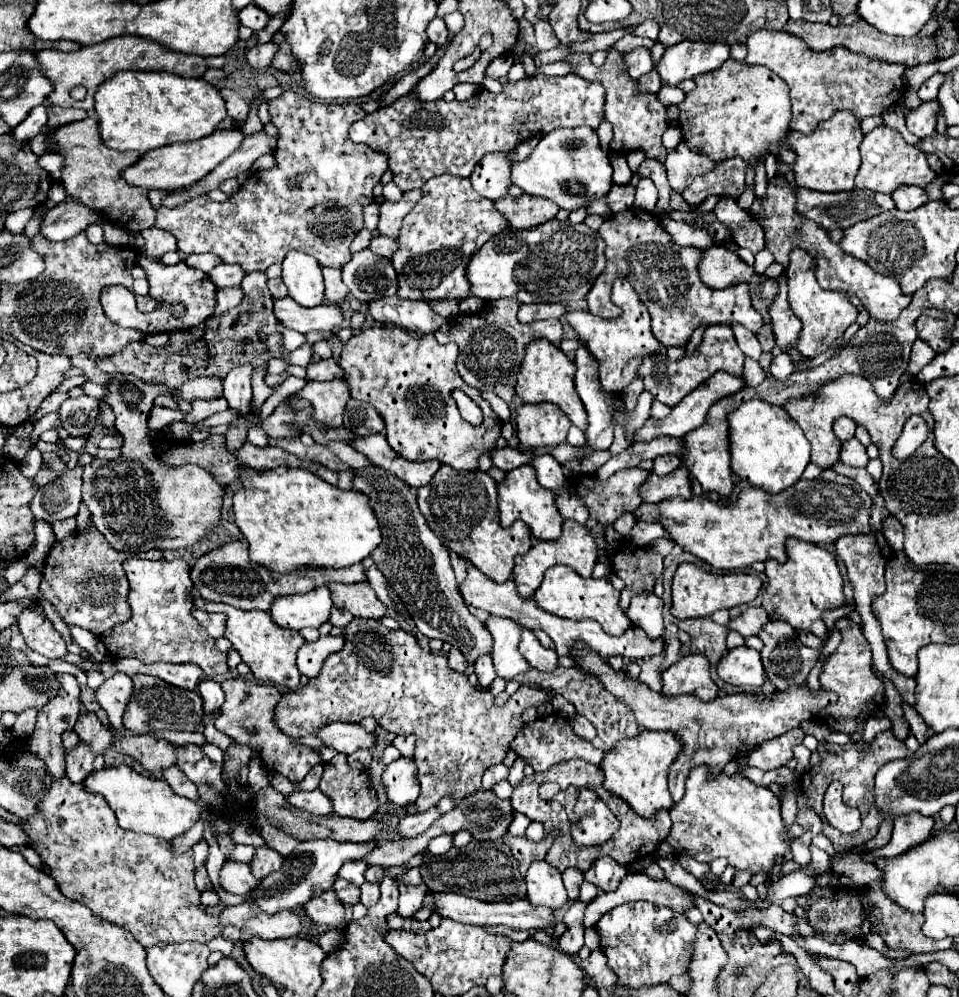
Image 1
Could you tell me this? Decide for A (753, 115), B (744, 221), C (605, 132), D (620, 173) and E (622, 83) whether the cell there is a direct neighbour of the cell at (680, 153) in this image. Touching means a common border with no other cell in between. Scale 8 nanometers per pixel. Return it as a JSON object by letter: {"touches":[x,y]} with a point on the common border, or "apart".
{"A":{"touches":[710,157]},"B":"apart","C":"apart","D":"apart","E":{"touches":[666,155]}}

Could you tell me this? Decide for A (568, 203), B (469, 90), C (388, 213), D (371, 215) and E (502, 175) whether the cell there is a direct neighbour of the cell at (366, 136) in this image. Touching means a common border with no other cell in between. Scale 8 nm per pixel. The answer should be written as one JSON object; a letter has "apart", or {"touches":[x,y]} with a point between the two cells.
{"A":{"touches":[568,127]},"B":{"touches":[470,97]},"C":{"touches":[412,189]},"D":"apart","E":{"touches":[486,155]}}

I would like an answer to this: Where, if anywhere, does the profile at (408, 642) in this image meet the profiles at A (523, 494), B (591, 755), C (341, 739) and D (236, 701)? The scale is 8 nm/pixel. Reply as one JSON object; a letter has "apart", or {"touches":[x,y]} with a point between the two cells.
{"A":"apart","B":{"touches":[516,733]},"C":{"touches":[335,722]},"D":{"touches":[275,720]}}

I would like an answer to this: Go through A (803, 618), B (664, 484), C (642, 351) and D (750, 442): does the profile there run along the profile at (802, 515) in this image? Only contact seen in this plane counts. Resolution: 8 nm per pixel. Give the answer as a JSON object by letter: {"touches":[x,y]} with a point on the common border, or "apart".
{"A":{"touches":[786,551]},"B":{"touches":[676,496]},"C":"apart","D":{"touches":[769,492]}}

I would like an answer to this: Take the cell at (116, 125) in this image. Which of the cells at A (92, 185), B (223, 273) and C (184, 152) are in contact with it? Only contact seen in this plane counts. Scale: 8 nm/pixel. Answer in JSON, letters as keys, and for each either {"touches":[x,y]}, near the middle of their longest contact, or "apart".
{"A":{"touches":[106,145]},"B":"apart","C":{"touches":[180,141]}}

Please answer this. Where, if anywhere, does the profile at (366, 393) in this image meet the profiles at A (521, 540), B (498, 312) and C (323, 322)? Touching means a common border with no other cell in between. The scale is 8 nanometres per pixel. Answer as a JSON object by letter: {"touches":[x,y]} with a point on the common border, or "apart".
{"A":{"touches":[458,469]},"B":{"touches":[455,362]},"C":"apart"}

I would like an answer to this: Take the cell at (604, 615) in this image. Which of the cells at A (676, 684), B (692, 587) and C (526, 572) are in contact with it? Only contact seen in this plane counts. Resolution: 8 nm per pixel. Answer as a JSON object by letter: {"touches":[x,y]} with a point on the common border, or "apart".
{"A":"apart","B":"apart","C":{"touches":[560,565]}}

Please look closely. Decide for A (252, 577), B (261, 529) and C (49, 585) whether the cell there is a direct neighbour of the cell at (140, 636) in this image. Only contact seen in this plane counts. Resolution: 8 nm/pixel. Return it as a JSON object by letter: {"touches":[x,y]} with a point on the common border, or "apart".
{"A":{"touches":[191,580]},"B":"apart","C":{"touches":[126,600]}}

